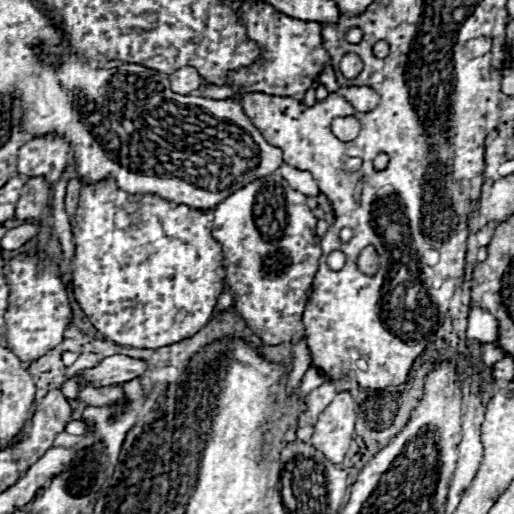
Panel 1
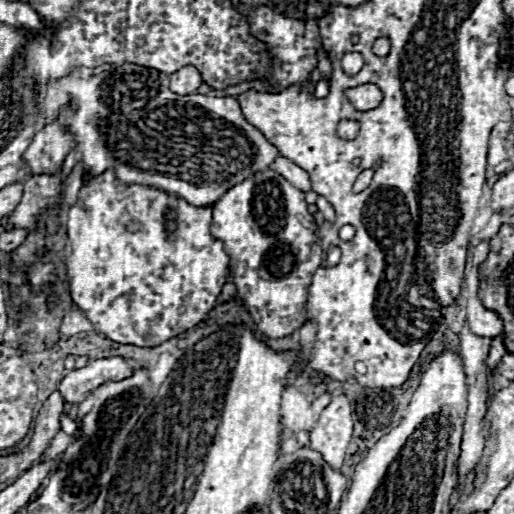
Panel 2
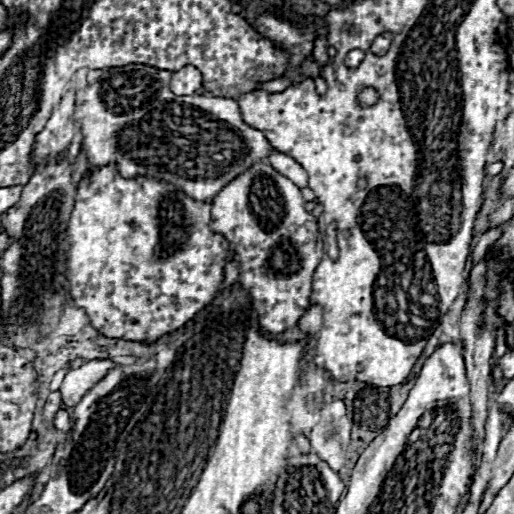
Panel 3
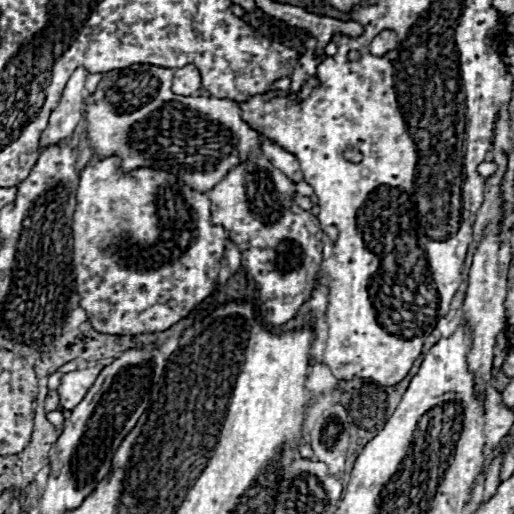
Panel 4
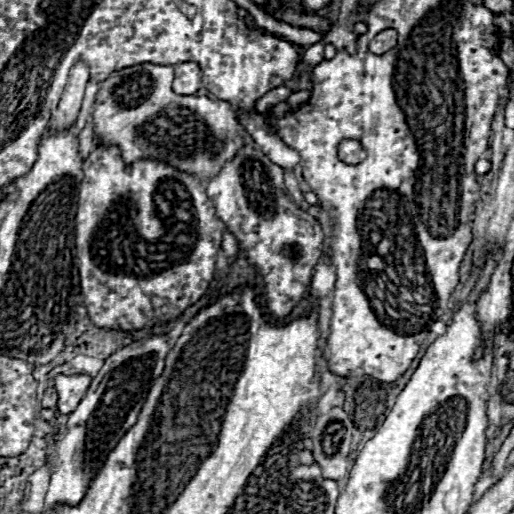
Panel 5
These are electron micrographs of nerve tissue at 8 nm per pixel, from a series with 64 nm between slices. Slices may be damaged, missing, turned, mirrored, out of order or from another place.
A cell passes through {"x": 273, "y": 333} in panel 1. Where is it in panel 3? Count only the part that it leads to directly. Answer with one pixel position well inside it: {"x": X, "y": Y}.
{"x": 262, "y": 214}

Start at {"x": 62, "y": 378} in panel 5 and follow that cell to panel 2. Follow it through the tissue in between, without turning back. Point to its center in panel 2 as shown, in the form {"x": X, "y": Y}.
{"x": 75, "y": 384}

